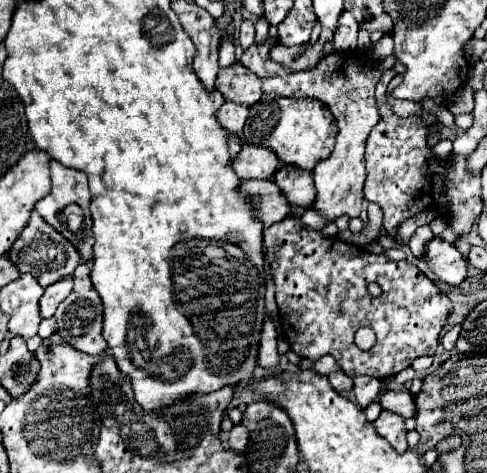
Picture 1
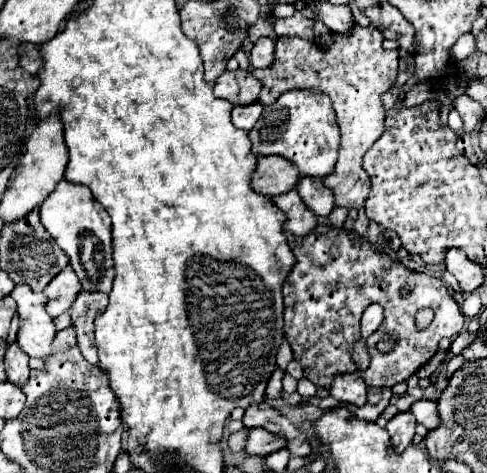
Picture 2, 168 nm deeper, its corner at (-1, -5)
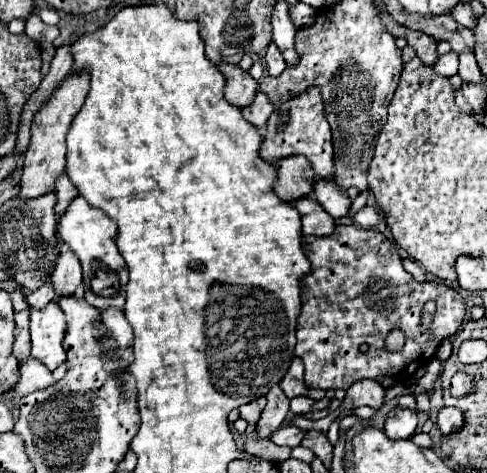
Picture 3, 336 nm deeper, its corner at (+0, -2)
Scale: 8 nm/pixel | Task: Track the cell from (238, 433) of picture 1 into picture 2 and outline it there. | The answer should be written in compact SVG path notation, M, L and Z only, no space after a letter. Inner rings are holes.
M250 428L248 430L248 438L246 438L246 446L244 452L250 456L268 456L280 448L286 446L286 440L280 436L274 436L262 428Z

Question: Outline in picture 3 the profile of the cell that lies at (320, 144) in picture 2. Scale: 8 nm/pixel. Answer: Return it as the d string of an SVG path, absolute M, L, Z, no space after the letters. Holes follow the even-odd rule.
M311 87L299 97L289 99L275 109L275 113L267 121L265 139L259 153L269 163L275 163L279 159L293 157L293 155L305 155L311 161L317 177L321 179L333 177L333 141L331 141L331 129L323 111L323 99L319 93L319 87Z

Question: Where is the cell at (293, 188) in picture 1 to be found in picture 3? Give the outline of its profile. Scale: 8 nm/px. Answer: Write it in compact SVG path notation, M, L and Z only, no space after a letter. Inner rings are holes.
M321 179L315 183L313 189L313 197L323 205L323 209L333 217L333 219L341 219L349 213L351 207L351 199L347 195L347 191L337 189L337 185L333 185L331 179Z

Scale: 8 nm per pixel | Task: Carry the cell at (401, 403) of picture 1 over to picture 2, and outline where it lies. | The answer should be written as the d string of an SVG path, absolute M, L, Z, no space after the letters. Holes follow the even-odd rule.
M418 400L418 402L414 402L410 406L410 414L416 418L416 422L424 424L428 430L432 430L432 428L436 428L440 424L436 402L432 402L432 400Z

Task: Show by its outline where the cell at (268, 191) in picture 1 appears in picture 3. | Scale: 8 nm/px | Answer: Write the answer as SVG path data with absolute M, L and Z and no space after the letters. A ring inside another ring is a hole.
M303 197L293 203L295 209L301 213L303 219L303 235L315 235L315 237L327 237L335 229L335 219L329 217L329 213L317 201Z

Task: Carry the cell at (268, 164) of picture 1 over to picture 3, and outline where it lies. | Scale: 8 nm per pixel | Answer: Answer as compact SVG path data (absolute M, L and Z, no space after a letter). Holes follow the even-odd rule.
M285 157L275 163L277 165L277 181L275 181L275 193L291 203L301 197L307 197L313 191L313 185L317 181L313 167L309 165L307 157Z

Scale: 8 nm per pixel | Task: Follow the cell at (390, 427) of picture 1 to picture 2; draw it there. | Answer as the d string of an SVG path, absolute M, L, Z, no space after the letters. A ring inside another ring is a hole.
M400 412L386 424L390 442L396 452L404 452L412 444L414 428L416 428L416 420L414 416L410 416L410 412Z

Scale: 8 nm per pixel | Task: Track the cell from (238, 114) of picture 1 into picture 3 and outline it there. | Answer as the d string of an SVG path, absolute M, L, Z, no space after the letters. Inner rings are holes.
M259 91L259 93L255 95L253 103L243 109L243 117L245 117L249 123L253 123L255 127L263 127L263 125L267 123L267 119L271 117L273 109L275 109L275 105L269 101L269 97Z

